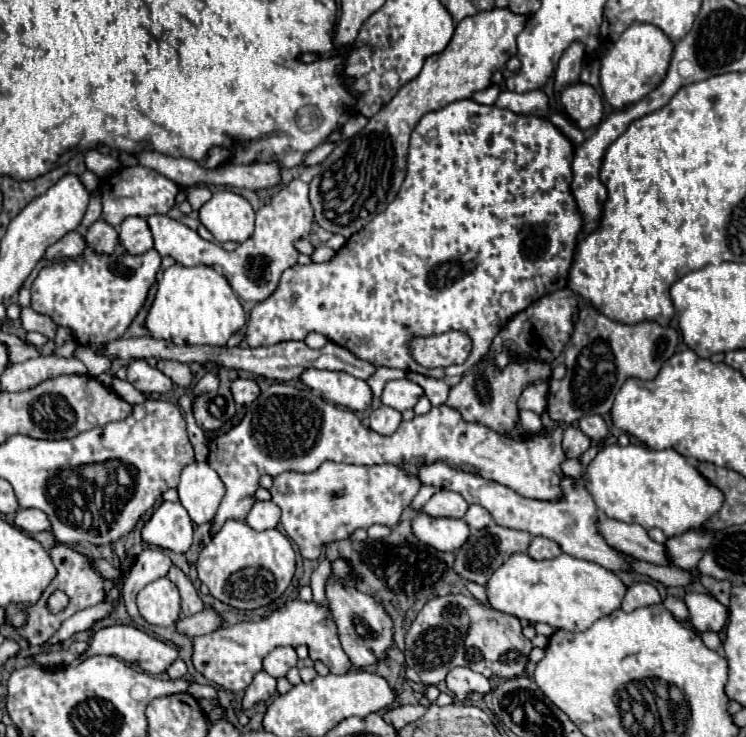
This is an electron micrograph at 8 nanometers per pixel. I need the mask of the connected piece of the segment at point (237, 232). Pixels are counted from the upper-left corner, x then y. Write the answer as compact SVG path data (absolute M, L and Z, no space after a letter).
M219 190L199 208L199 222L217 242L243 242L255 230L255 210L243 196Z

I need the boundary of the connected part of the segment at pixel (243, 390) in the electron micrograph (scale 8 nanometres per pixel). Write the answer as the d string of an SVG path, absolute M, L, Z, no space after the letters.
M237 378L231 382L231 394L233 394L233 400L237 404L247 406L259 396L259 386L251 378Z

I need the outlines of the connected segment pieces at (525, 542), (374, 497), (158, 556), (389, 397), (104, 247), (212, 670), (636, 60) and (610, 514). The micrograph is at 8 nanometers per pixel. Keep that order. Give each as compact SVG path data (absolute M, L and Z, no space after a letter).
M495 522L487 524L487 528L481 528L481 530L475 530L471 532L469 540L459 548L455 550L455 562L453 562L453 570L457 576L461 576L463 580L467 582L475 582L479 586L487 586L491 574L503 564L507 562L513 554L523 554L527 552L531 544L531 534L529 532L519 532L519 530L511 530L511 528L503 528Z
M323 462L309 474L283 472L275 476L269 492L271 502L281 510L281 526L285 534L299 546L303 558L315 560L325 544L347 540L357 528L367 530L373 524L389 528L395 526L419 488L419 478L403 466L353 466Z
M147 548L147 550L143 550L141 554L135 556L135 562L133 562L129 574L127 574L127 580L123 584L123 594L121 594L123 604L125 604L125 608L127 608L127 612L133 620L141 618L137 604L135 604L137 592L143 586L147 586L149 582L167 576L171 564L173 564L171 558L159 548Z
M401 378L401 380L389 380L385 384L385 390L383 390L383 396L381 396L381 402L385 406L391 406L399 412L403 410L409 410L409 408L415 408L417 400L423 396L423 388L407 378Z
M97 220L95 224L91 224L91 228L87 228L85 240L87 240L87 246L93 248L95 252L101 252L101 254L115 252L115 228L103 220Z
M291 600L279 610L275 610L271 616L259 620L259 622L239 622L235 626L219 628L207 636L193 638L193 666L197 672L201 672L209 682L215 682L217 686L241 692L245 690L253 676L261 670L263 658L277 646L301 646L305 644L309 648L311 660L321 660L329 666L331 672L343 674L351 670L351 662L347 654L343 652L337 636L335 622L331 620L331 612L327 606L317 608L315 602L301 602Z
M633 22L619 36L613 48L601 58L601 88L607 102L613 108L621 110L639 102L643 96L655 90L667 74L671 54L673 54L673 42L661 28L647 22Z
M611 444L599 450L587 466L585 476L589 478L589 490L597 508L607 518L639 524L645 530L659 528L667 538L699 528L723 506L725 500L723 492L673 448L653 450L641 444L629 444L625 448Z

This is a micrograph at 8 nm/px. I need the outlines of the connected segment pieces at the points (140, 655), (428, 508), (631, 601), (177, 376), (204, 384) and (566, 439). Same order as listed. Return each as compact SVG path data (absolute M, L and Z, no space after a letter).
M125 624L107 626L107 628L97 630L93 634L91 644L87 646L87 650L83 654L79 654L79 658L73 660L73 664L79 664L85 658L95 656L95 654L107 654L107 656L115 656L115 658L121 658L125 662L137 664L147 674L161 674L161 672L165 672L173 664L173 660L177 658L177 650L171 644L165 644L165 642L161 642L161 640L145 634L143 630L139 630L135 626L125 626Z
M441 490L423 506L423 512L429 516L445 516L445 518L463 518L467 512L467 502L461 494L451 490Z
M637 582L637 584L627 588L627 594L625 594L623 604L621 604L621 610L633 612L637 608L655 606L655 604L661 604L659 592L651 584L647 584L647 582Z
M159 360L157 368L163 374L167 374L173 380L173 384L177 384L181 388L187 388L191 384L193 376L191 376L191 370L189 370L187 364L181 364L181 362L175 362L175 360Z
M209 370L209 372L197 382L197 386L195 386L195 390L193 390L193 396L203 394L203 392L211 392L211 390L215 390L217 386L219 386L219 374L217 374L217 370Z
M577 426L565 428L565 432L563 432L563 452L565 452L567 458L579 458L589 446L591 446L591 440Z

